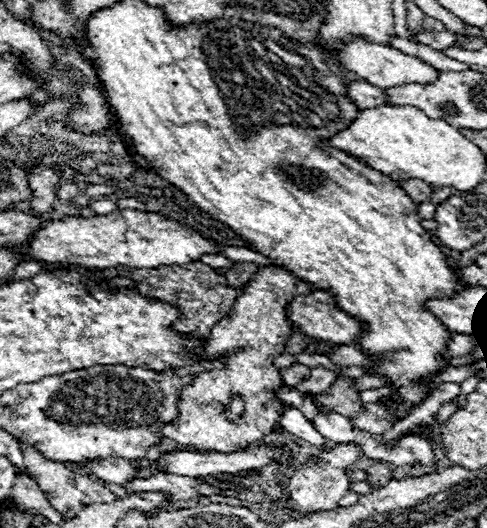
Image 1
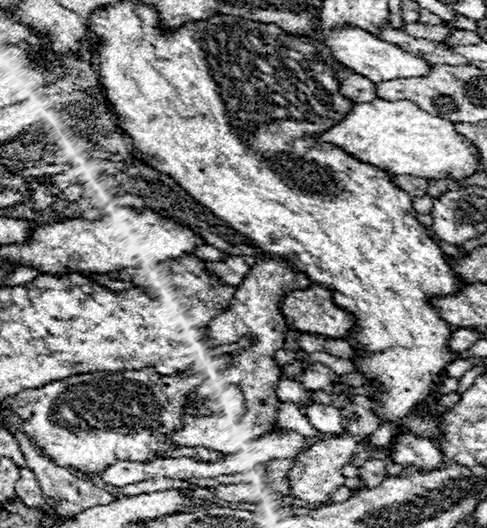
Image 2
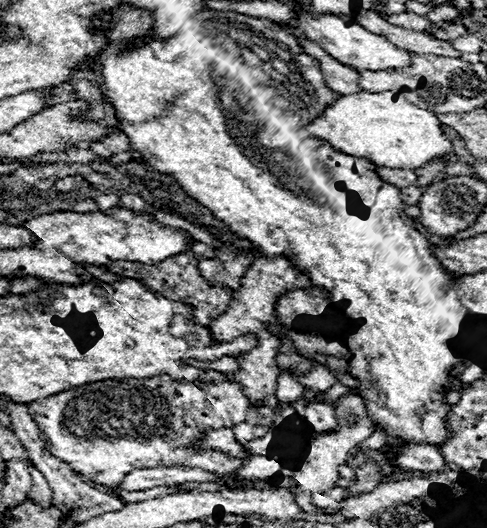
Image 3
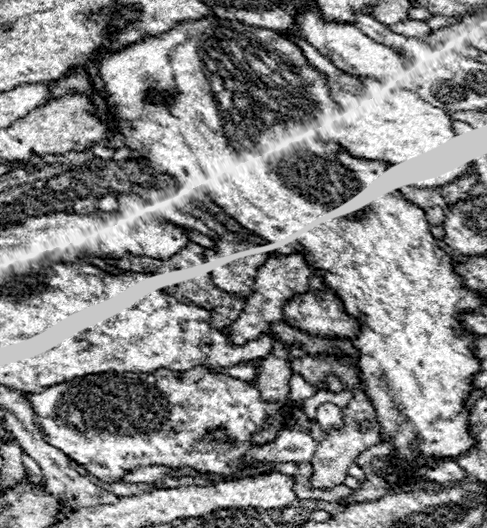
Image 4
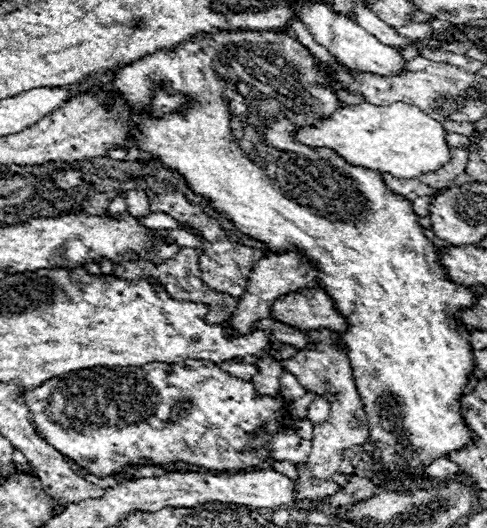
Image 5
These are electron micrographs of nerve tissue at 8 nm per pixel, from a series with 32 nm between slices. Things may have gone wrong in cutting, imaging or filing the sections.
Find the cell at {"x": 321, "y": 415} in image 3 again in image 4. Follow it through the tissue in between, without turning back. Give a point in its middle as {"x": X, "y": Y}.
{"x": 330, "y": 416}

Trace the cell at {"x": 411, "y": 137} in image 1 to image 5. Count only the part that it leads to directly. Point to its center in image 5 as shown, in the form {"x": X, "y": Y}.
{"x": 399, "y": 139}

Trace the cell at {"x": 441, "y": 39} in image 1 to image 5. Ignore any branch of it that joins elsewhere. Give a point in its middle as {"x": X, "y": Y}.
{"x": 416, "y": 31}

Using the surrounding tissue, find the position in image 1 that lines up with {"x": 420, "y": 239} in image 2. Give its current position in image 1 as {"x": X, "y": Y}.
{"x": 423, "y": 243}

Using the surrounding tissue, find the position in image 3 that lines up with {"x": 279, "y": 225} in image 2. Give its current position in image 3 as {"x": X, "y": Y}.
{"x": 278, "y": 226}

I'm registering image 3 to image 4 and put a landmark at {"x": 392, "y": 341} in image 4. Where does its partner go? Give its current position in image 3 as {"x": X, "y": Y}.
{"x": 379, "y": 334}

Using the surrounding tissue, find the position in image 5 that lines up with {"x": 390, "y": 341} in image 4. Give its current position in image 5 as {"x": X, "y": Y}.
{"x": 381, "y": 337}

